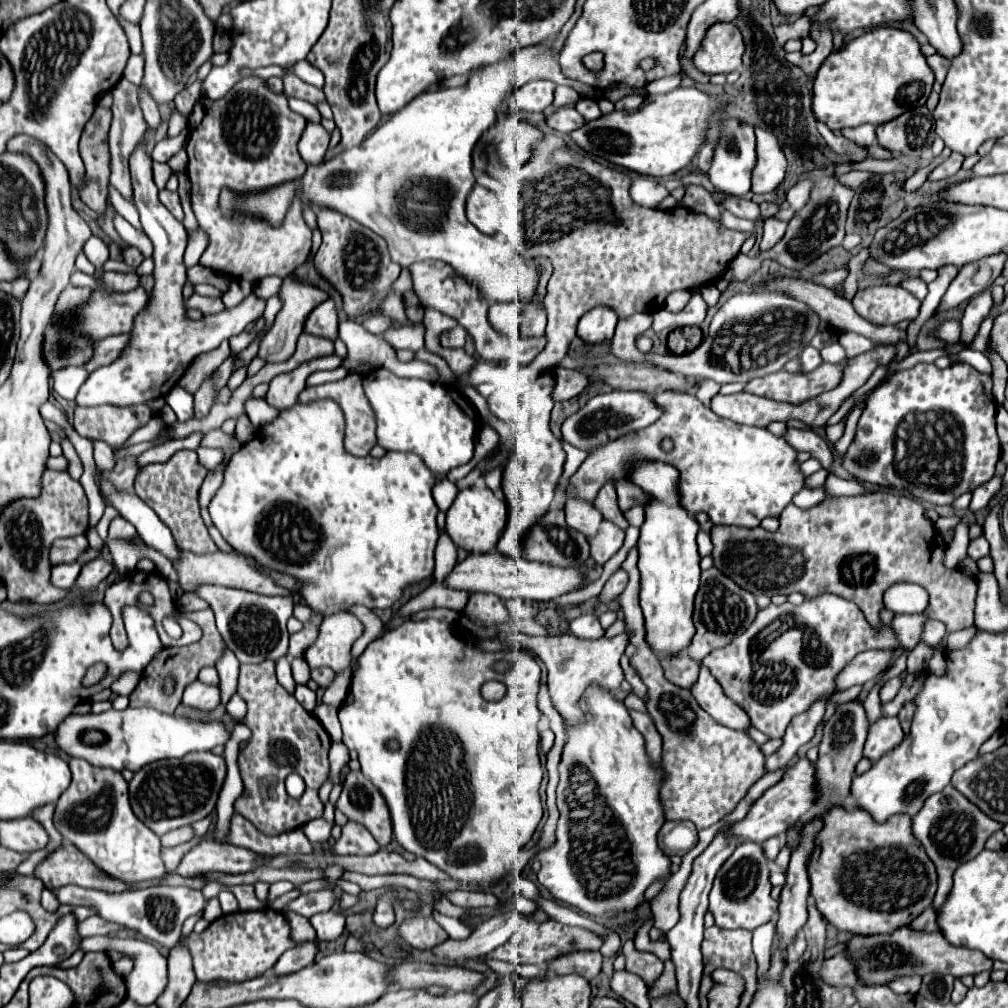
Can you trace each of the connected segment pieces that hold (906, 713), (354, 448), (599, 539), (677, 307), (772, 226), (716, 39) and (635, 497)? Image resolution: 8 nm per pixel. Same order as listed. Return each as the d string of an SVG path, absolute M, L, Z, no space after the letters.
M907 702L903 708L901 708L901 712L899 712L899 720L901 720L901 726L903 726L903 730L905 730L905 734L909 732L909 728L911 728L911 720L913 720L913 714L915 714L915 704L913 702Z
M353 372L348 374L347 378L339 380L339 382L305 388L297 398L299 404L309 404L309 402L323 400L323 398L331 398L339 404L339 408L343 410L343 416L345 416L345 450L353 456L367 456L371 452L371 448L377 444L373 412L369 412L369 402L365 400L365 394L363 394L362 380L363 376Z
M603 520L601 532L593 540L589 540L593 560L597 564L605 564L623 546L623 540L625 540L625 532L615 524L611 524L609 520Z
M677 290L677 292L669 294L665 300L665 310L681 312L693 294L695 294L695 290Z
M769 218L763 226L763 240L761 240L761 250L771 248L771 244L777 244L781 240L781 236L787 230L787 222L781 222L777 218Z
M717 22L707 30L693 56L693 64L705 74L729 74L741 66L744 52L745 44L739 28Z
M613 480L613 486L615 486L617 496L619 496L621 512L625 512L637 504L645 504L645 500L647 500L645 492L639 486L631 484L629 480Z

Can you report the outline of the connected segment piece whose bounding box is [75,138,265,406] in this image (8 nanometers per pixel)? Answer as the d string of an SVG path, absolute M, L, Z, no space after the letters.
M141 138L129 156L129 168L133 182L133 202L139 210L143 232L153 242L153 260L155 260L155 272L153 272L155 286L151 290L153 302L149 304L149 308L145 308L141 316L137 316L135 328L131 332L131 342L125 348L125 352L113 364L91 372L89 378L83 382L75 398L79 406L97 406L97 404L133 406L165 396L165 392L169 392L169 388L173 388L173 384L185 374L195 356L199 356L201 352L215 350L223 340L237 336L247 328L247 324L261 318L265 310L265 300L255 294L249 294L241 304L225 308L207 318L201 320L185 318L181 290L187 280L185 276L187 268L183 264L187 230L159 202L157 186L151 176L151 164L153 162L145 148L145 138Z

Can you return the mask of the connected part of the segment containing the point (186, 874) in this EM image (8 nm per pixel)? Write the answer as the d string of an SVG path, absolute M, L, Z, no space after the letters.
M203 840L195 850L187 852L179 862L175 874L183 878L193 878L205 872L225 872L243 874L255 868L253 858L257 854L245 848L233 848L231 844L219 844L215 840Z

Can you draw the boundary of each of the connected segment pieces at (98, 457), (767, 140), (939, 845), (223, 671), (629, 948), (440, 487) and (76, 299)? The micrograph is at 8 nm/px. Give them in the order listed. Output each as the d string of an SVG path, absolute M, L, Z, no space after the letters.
M93 442L95 444L95 464L101 470L113 470L115 468L115 456L109 444L105 442Z
M755 128L755 134L757 134L757 168L753 170L751 192L765 194L773 192L783 182L787 160L775 136L769 136L769 132L761 132L761 128Z
M945 786L941 792L925 800L925 806L913 816L913 834L923 844L927 856L933 860L939 874L939 888L933 900L935 912L939 912L941 904L949 896L949 890L953 888L955 870L963 862L969 862L971 858L975 858L985 848L985 842L1001 828L1003 828L1001 822L985 816L985 812L981 812L971 800L959 794L953 786Z
M225 648L221 658L217 660L217 672L221 678L221 692L223 692L223 704L229 702L229 698L235 694L237 690L237 678L239 678L239 660L235 658L235 654Z
M627 940L623 944L621 952L627 958L627 966L625 968L629 972L639 974L647 982L647 986L663 972L663 962L655 954L641 954L641 952L637 952L635 946L633 946L633 940Z
M447 479L437 480L433 488L433 498L441 512L447 512L458 493L457 486Z
M67 286L55 304L55 312L49 318L49 324L45 328L45 340L43 340L43 360L49 366L49 374L55 370L61 370L65 366L85 366L93 358L93 340L77 332L73 326L75 320L79 318L79 310L89 302L93 290L91 288L77 288L77 286Z

